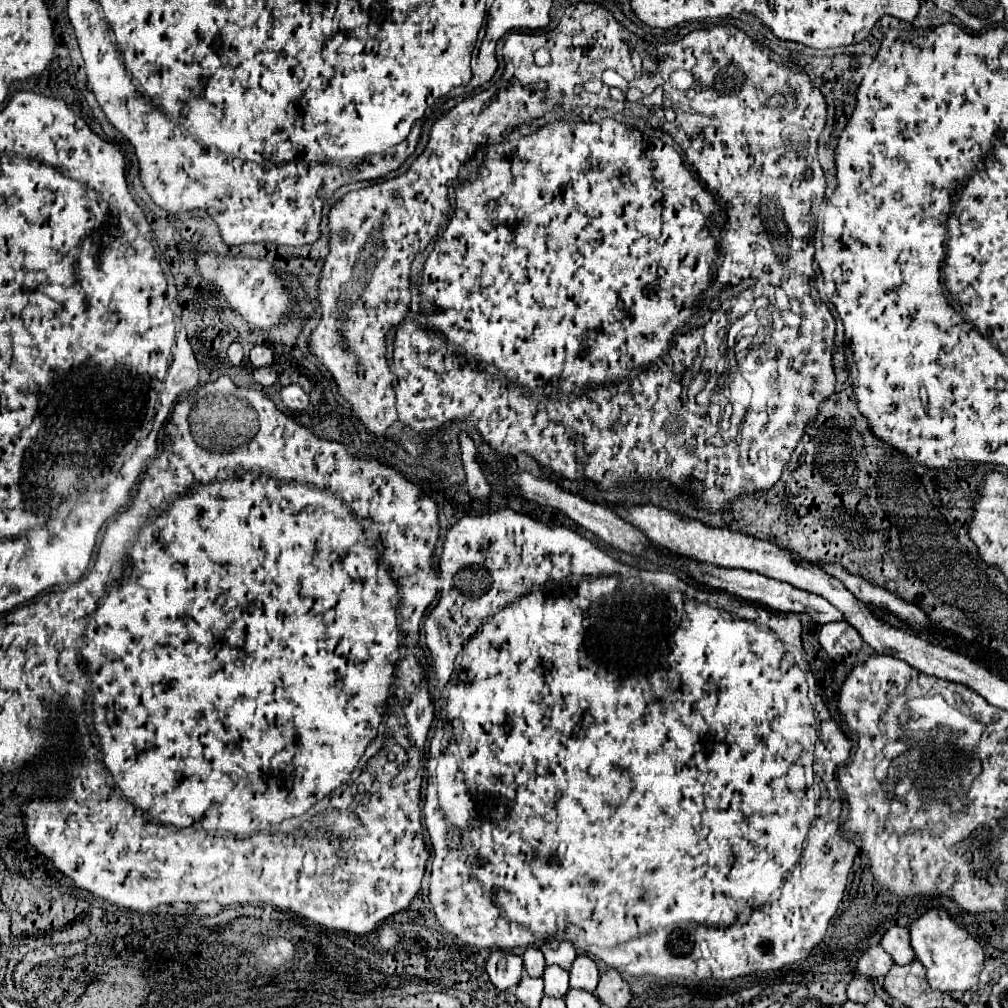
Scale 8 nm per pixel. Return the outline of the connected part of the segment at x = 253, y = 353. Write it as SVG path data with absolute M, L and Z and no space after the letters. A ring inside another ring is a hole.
M254 346L250 350L250 362L256 366L256 368L262 368L262 366L270 366L272 364L272 350L268 346Z

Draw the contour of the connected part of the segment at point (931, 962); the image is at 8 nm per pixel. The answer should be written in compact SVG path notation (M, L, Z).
M932 908L924 916L920 916L908 930L910 930L910 944L918 960L924 964L926 980L934 990L966 992L978 986L978 976L984 966L984 950L962 926L958 926L948 916L948 912Z

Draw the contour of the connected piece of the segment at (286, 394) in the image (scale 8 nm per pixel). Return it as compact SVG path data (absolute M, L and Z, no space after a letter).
M286 386L280 390L282 402L296 414L302 414L308 408L308 394L300 386Z

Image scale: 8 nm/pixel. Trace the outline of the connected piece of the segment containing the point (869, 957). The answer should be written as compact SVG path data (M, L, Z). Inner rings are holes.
M882 946L868 948L858 960L858 972L872 980L884 978L892 966L894 966L894 960L890 960L890 954L886 954Z

